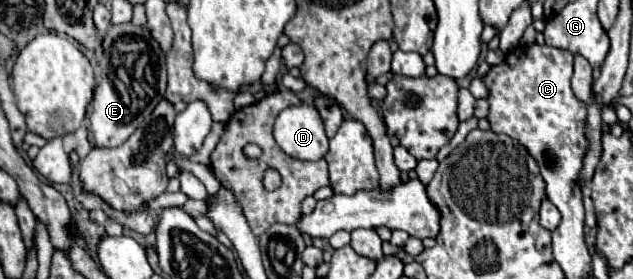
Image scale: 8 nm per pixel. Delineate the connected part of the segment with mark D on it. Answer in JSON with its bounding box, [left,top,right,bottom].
[274,104,328,162]

